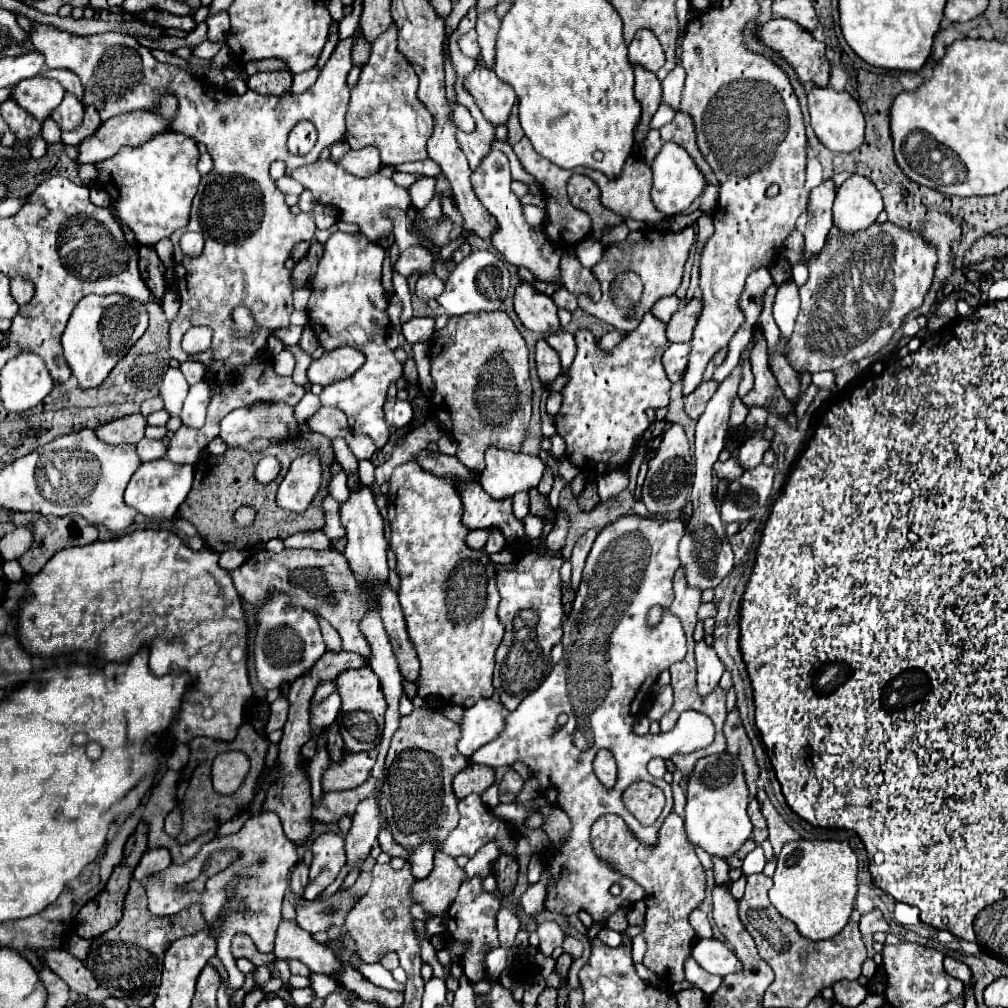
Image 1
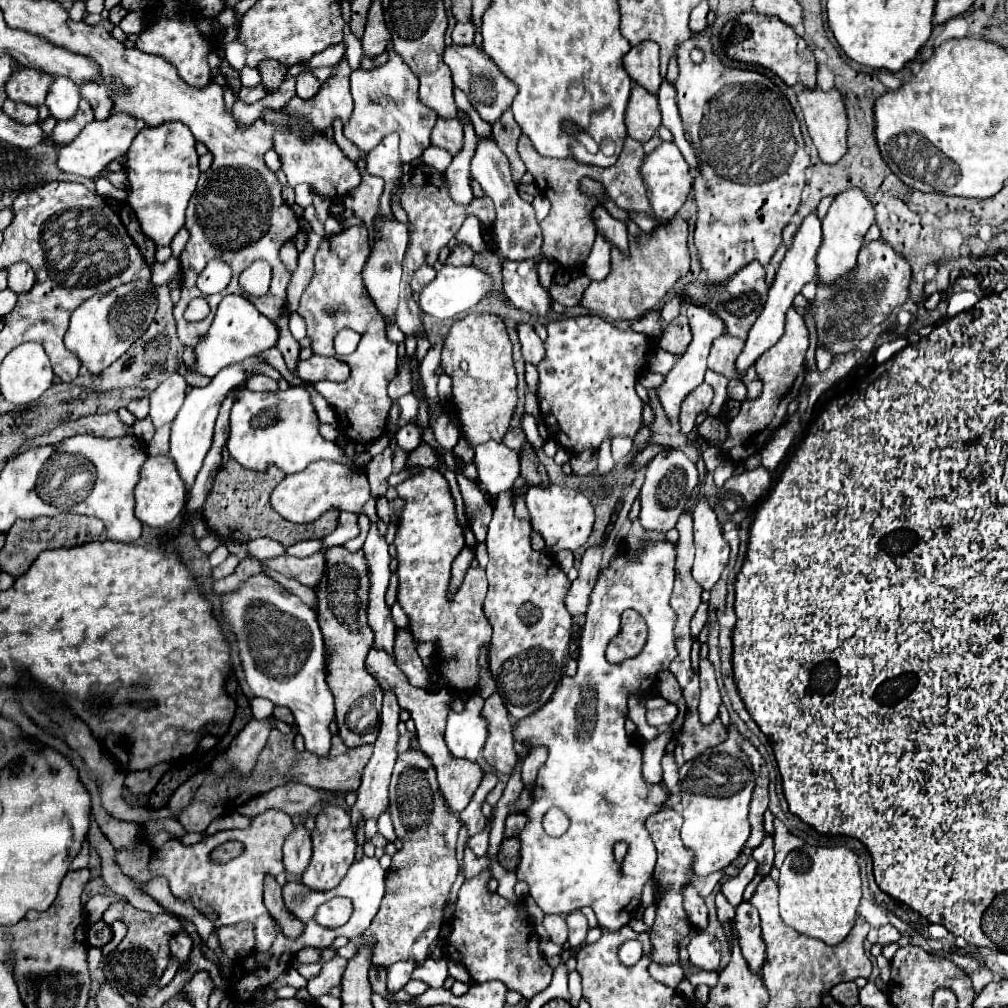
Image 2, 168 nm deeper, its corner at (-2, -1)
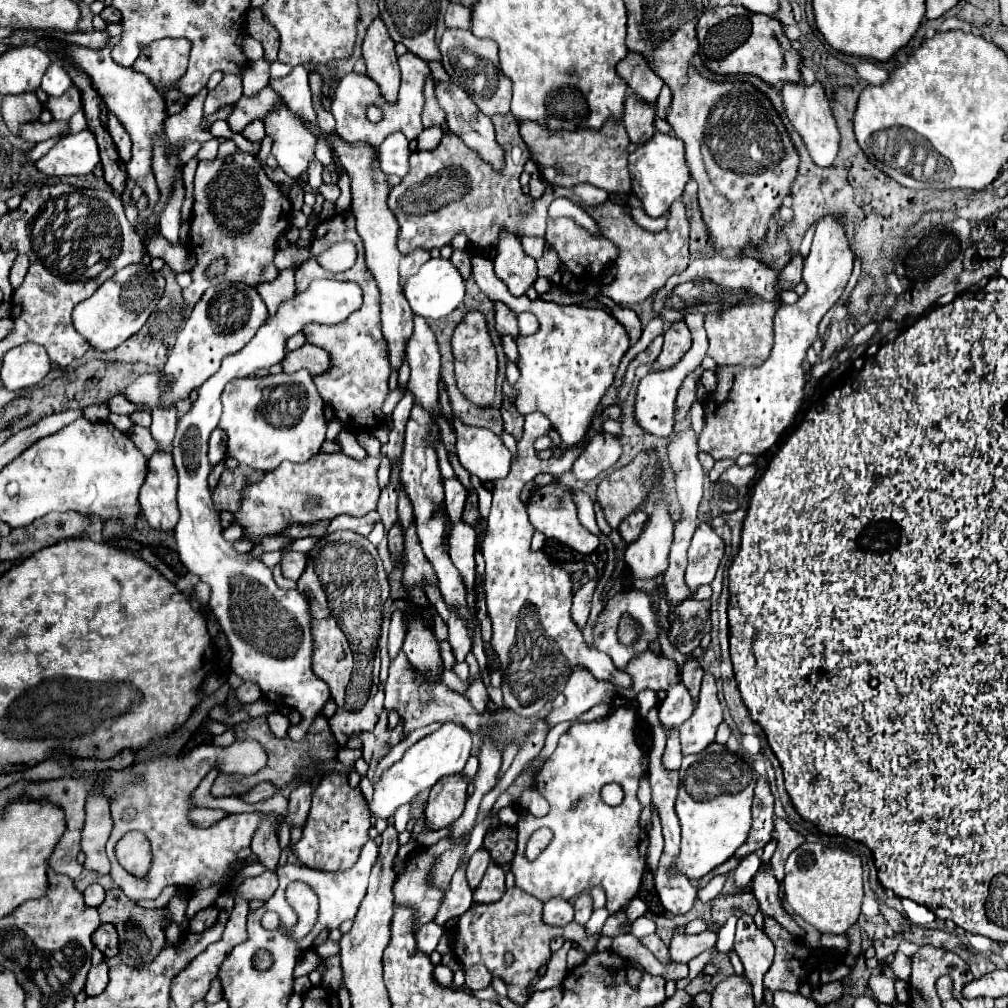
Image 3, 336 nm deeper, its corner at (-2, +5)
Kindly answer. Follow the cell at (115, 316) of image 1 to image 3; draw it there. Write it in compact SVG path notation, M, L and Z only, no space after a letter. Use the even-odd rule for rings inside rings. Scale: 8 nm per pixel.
M146 264L126 266L118 270L118 274L108 278L88 300L84 300L74 308L72 312L74 328L80 336L88 340L88 344L94 350L110 352L146 324L148 316L156 310L162 292L164 292L164 278L160 272L154 272Z

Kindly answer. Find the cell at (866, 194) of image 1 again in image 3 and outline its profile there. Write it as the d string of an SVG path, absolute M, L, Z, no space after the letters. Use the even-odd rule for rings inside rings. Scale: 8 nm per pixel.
M826 214L816 224L814 242L810 254L804 262L802 280L808 292L792 306L782 304L774 316L774 348L768 360L758 368L716 368L718 390L714 392L714 402L718 404L712 418L706 418L698 448L708 452L714 460L732 458L748 452L760 456L770 446L774 446L780 434L790 426L804 398L804 370L802 362L806 350L814 344L818 336L818 324L822 316L838 302L842 296L854 266L854 248L846 234L846 224L840 216Z

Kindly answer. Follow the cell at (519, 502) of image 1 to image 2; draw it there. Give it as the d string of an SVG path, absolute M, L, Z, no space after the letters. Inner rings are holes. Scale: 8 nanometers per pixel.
M532 486L526 492L526 506L530 514L530 524L532 530L538 532L546 540L546 550L548 552L558 552L558 550L578 550L580 546L586 544L586 540L592 534L592 524L594 524L594 508L590 500L568 486Z

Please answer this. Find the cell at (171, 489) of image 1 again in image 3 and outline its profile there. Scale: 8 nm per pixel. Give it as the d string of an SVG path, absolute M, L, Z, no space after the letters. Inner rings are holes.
M158 450L148 460L148 474L140 490L140 506L152 528L172 530L180 518L176 504L178 476L170 450Z

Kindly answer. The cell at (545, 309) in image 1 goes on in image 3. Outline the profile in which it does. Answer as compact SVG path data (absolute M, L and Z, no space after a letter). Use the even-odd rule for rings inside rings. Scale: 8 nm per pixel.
M502 232L502 238L496 246L494 270L496 276L508 286L512 296L526 294L538 278L536 260L524 252L518 236L506 232Z

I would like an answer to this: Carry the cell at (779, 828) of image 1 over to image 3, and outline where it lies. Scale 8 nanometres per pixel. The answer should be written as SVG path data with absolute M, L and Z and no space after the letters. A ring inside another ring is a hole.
M782 818L774 820L774 830L776 830L778 846L776 846L776 852L774 852L770 862L772 862L772 868L774 868L774 876L780 882L784 878L784 862L786 862L786 858L790 856L792 850L796 850L800 844L804 844L804 836L798 834L796 830L792 830L788 826L788 822L782 820Z

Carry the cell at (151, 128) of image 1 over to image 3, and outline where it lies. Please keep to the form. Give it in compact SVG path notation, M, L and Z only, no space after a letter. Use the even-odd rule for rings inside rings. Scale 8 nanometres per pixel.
M84 128L78 134L62 138L46 156L42 156L36 166L46 176L62 174L88 174L100 164L100 148L96 134Z

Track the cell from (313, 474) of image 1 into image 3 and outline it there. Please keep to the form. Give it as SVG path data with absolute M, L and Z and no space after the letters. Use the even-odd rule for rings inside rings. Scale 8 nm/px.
M320 452L302 464L282 462L278 470L268 472L260 482L244 490L242 508L236 512L236 518L240 526L254 536L274 536L294 522L312 524L318 520L332 520L340 514L368 514L376 510L380 496L376 478L378 464L380 462L376 458L368 456L364 462L358 462L344 452Z

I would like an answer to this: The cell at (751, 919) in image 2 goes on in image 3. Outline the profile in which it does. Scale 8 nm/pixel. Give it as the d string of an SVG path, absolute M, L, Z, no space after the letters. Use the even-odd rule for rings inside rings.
M742 914L738 918L734 950L744 964L744 974L752 984L754 1000L756 1000L756 1006L758 1006L762 1002L762 996L764 996L762 978L764 978L766 970L770 968L772 958L774 958L774 944L754 924L754 918L750 914Z

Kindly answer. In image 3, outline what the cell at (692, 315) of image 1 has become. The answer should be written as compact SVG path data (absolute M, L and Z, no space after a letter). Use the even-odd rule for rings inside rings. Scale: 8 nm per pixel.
M684 320L670 324L670 328L664 332L664 348L658 356L658 362L652 364L652 368L656 370L664 370L674 366L692 346L692 338L690 338L690 330L686 326Z

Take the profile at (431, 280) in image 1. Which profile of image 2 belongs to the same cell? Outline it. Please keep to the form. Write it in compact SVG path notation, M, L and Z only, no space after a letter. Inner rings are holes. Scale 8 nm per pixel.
M422 266L422 268L418 268L418 270L414 272L412 282L410 282L412 292L416 292L416 294L418 294L422 286L426 286L428 282L432 282L432 280L434 280L434 276L436 276L436 270L434 270L432 266Z

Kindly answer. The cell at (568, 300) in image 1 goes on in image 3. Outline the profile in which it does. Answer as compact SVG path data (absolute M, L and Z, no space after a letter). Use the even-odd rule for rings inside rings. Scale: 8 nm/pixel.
M546 246L544 256L538 260L538 276L550 278L556 270L558 270L558 256L554 254L554 250L550 246Z

